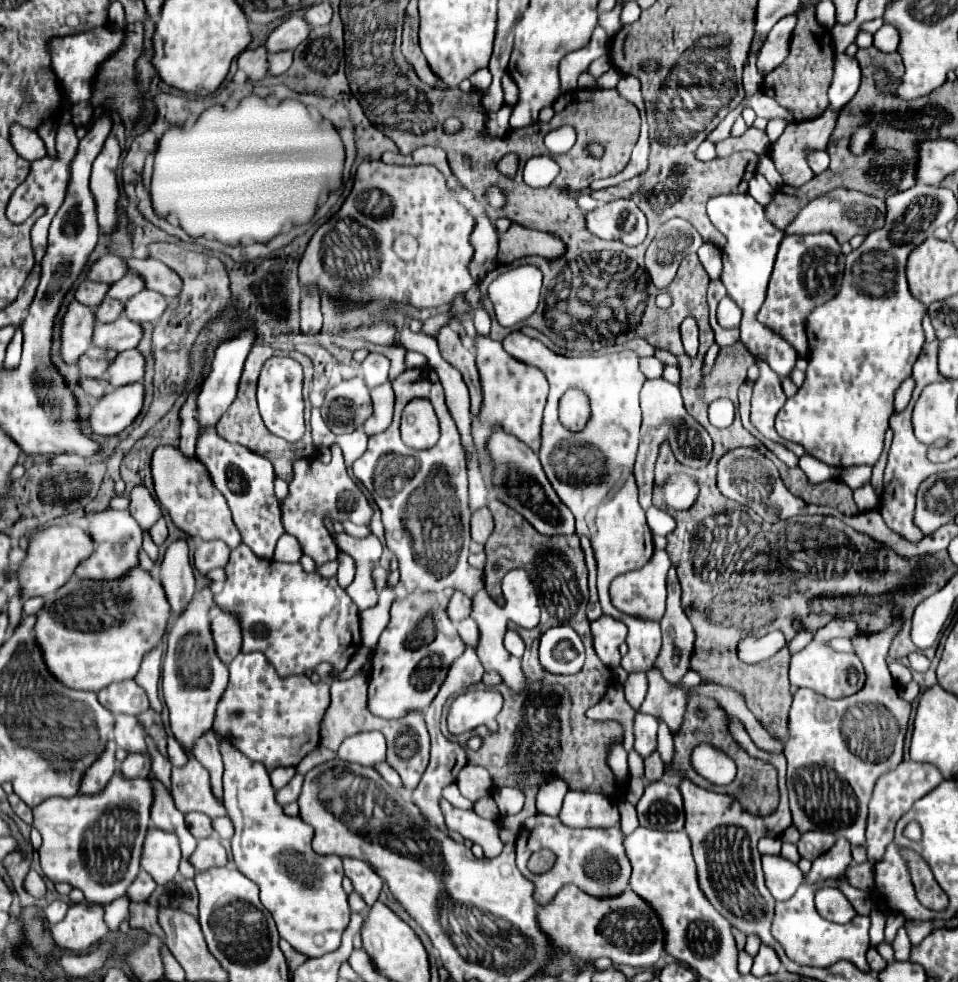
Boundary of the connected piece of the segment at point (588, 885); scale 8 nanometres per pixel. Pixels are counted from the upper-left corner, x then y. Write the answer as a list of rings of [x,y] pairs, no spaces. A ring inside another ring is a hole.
[[[536,814],[528,818],[516,838],[516,864],[520,872],[536,884],[534,896],[540,906],[552,902],[556,892],[566,884],[576,884],[590,896],[614,896],[622,890],[630,888],[630,862],[626,862],[626,854],[622,854],[622,832],[618,826],[614,828],[594,828],[594,830],[574,830],[564,826],[556,816]],[[548,848],[556,854],[554,866],[544,874],[534,874],[526,868],[526,862],[532,850]]]

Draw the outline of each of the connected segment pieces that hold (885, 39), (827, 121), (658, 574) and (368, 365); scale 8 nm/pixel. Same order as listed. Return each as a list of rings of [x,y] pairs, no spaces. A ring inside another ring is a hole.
[[[886,24],[874,34],[874,46],[880,52],[894,52],[900,42],[899,33],[894,30],[894,26]]]
[[[826,110],[818,118],[792,122],[770,146],[770,158],[786,184],[802,186],[814,176],[814,172],[806,164],[806,150],[810,148],[808,140],[828,142],[836,116],[836,110]]]
[[[656,550],[644,568],[626,572],[626,574],[614,578],[614,582],[610,584],[612,604],[626,614],[638,614],[642,618],[660,620],[664,614],[664,602],[666,602],[666,572],[668,572],[668,568],[670,568],[668,554],[664,550]]]
[[[368,354],[366,360],[362,362],[366,386],[376,388],[376,386],[384,384],[388,380],[388,368],[390,368],[388,358],[384,358],[382,354]]]

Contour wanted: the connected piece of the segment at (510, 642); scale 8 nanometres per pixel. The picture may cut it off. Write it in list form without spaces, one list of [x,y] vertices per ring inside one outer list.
[[[508,630],[506,632],[506,638],[504,638],[504,646],[506,646],[506,650],[512,654],[512,656],[522,656],[524,654],[524,642],[522,642],[522,638],[514,632],[514,630]]]

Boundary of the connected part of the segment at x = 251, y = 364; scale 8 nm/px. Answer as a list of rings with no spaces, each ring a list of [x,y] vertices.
[[[256,342],[250,350],[250,356],[246,360],[246,366],[244,366],[244,372],[242,372],[242,378],[240,378],[240,388],[238,388],[238,396],[236,400],[232,402],[232,406],[224,412],[224,416],[220,418],[220,422],[216,424],[216,430],[218,434],[228,440],[228,442],[238,442],[246,448],[250,448],[252,452],[256,452],[258,456],[264,456],[272,462],[276,474],[284,480],[284,482],[290,482],[294,478],[294,460],[300,460],[304,456],[304,446],[300,444],[290,444],[274,434],[270,434],[270,430],[266,430],[260,414],[258,414],[258,406],[256,406],[256,380],[258,380],[258,374],[260,374],[260,368],[262,364],[274,356],[274,350],[268,346],[268,344],[262,344],[262,342]]]

